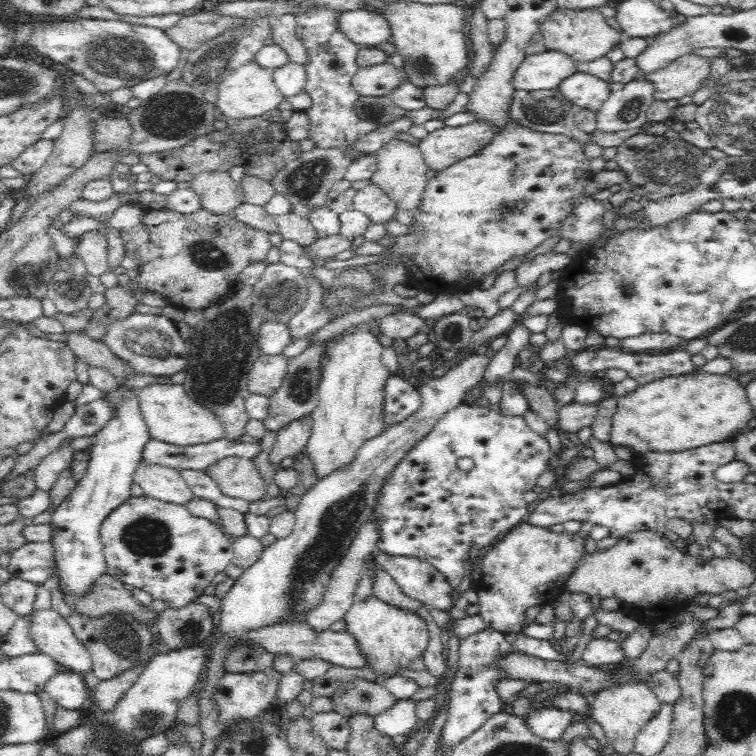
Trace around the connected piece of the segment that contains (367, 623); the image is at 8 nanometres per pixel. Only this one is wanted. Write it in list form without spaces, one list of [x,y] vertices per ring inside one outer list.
[[[374,595],[364,600],[356,600],[346,612],[346,630],[356,637],[369,659],[369,668],[385,672],[380,681],[395,676],[398,669],[408,668],[408,663],[416,657],[422,657],[429,644],[429,630],[426,621],[410,609],[398,608],[378,600]]]

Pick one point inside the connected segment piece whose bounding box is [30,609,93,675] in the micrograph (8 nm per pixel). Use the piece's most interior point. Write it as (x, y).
(52, 634)

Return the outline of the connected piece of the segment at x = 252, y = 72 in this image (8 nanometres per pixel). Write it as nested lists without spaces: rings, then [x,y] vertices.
[[[253,60],[239,66],[230,76],[224,77],[217,89],[218,97],[213,103],[216,112],[224,118],[234,120],[259,118],[262,114],[274,110],[285,99],[273,81],[273,70],[260,68]]]

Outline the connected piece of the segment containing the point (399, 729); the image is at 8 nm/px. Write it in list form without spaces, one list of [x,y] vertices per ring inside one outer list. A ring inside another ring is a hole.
[[[410,699],[399,700],[395,706],[373,718],[376,733],[398,741],[421,725],[416,719],[416,701]]]

